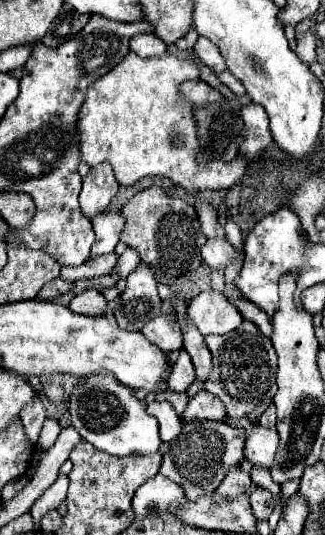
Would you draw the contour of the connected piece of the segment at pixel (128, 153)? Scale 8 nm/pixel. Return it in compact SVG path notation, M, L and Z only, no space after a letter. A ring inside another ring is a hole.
M128 52L106 76L88 88L78 114L80 160L88 166L110 162L114 176L122 186L130 186L144 176L164 176L186 190L228 190L238 184L248 170L248 162L236 156L236 162L198 162L196 140L198 124L190 104L180 104L180 84L200 80L194 60L172 54L140 58Z

